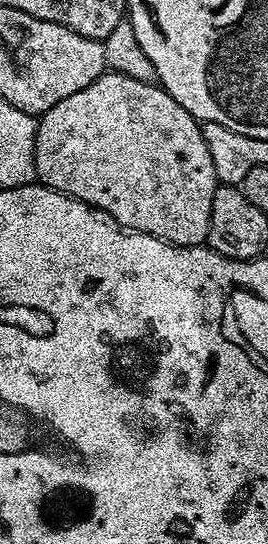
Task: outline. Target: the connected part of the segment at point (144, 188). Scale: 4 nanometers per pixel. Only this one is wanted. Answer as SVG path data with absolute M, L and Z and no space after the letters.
M106 70L104 75L100 75L95 81L91 81L91 85L87 85L87 89L79 89L79 93L71 93L71 97L63 97L63 101L59 101L59 105L55 105L51 109L47 109L44 115L37 119L37 132L35 133L35 165L37 166L37 179L46 187L50 187L52 191L58 191L64 195L70 195L72 199L78 199L86 203L88 207L96 209L98 212L104 213L116 226L122 229L138 231L140 235L150 235L156 239L162 239L168 243L174 243L176 247L200 247L209 238L209 226L211 225L211 201L215 197L217 188L217 174L215 173L215 165L211 165L211 152L207 150L207 141L203 141L203 133L201 132L201 123L194 119L191 113L187 113L187 109L183 109L183 105L179 105L166 93L164 87L156 82L145 82L136 80L135 77L125 76L121 72Z

